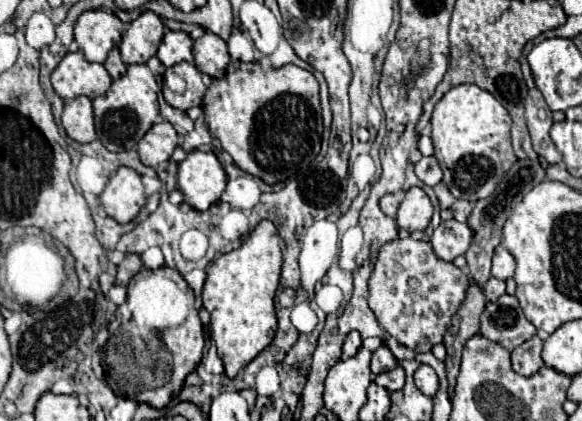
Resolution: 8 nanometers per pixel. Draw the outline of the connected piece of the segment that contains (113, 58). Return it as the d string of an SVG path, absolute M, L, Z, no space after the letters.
M112 48L112 50L110 50L110 54L108 54L104 66L106 66L106 70L110 72L110 76L112 76L114 80L120 78L120 76L126 72L126 64L122 62L122 58L120 58L120 50L118 50L118 48Z

